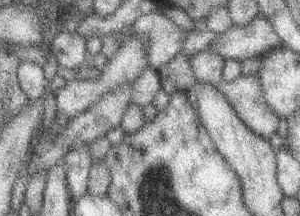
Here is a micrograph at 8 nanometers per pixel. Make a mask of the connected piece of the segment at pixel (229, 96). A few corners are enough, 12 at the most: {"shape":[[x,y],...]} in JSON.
{"shape":[[255,74],[216,89],[253,134],[268,140],[280,121]]}

